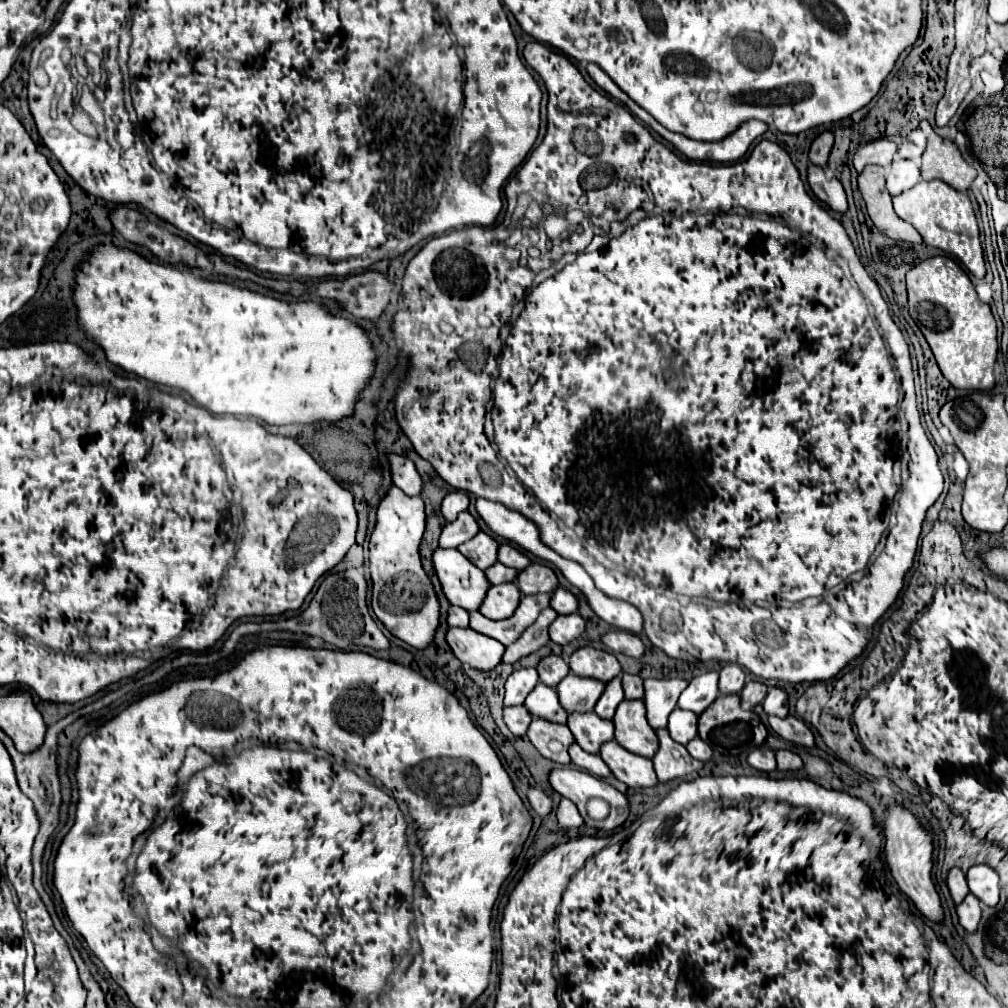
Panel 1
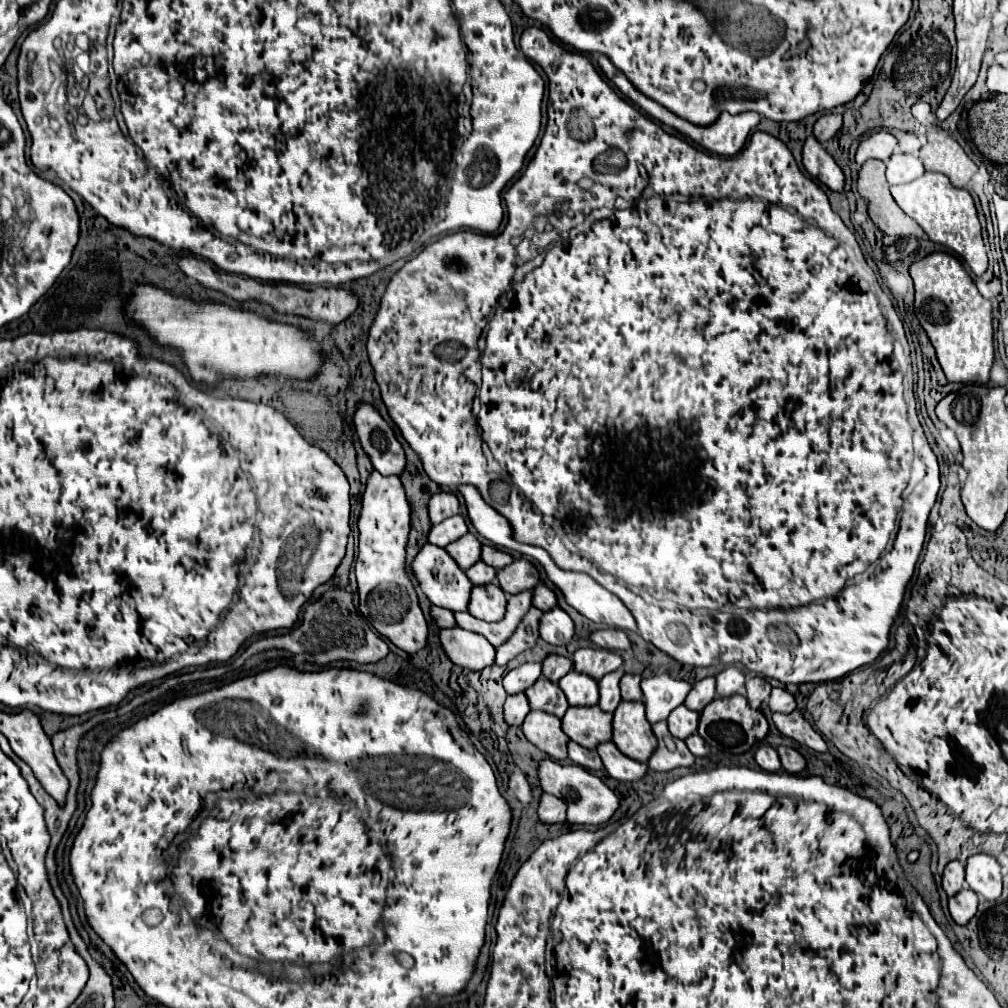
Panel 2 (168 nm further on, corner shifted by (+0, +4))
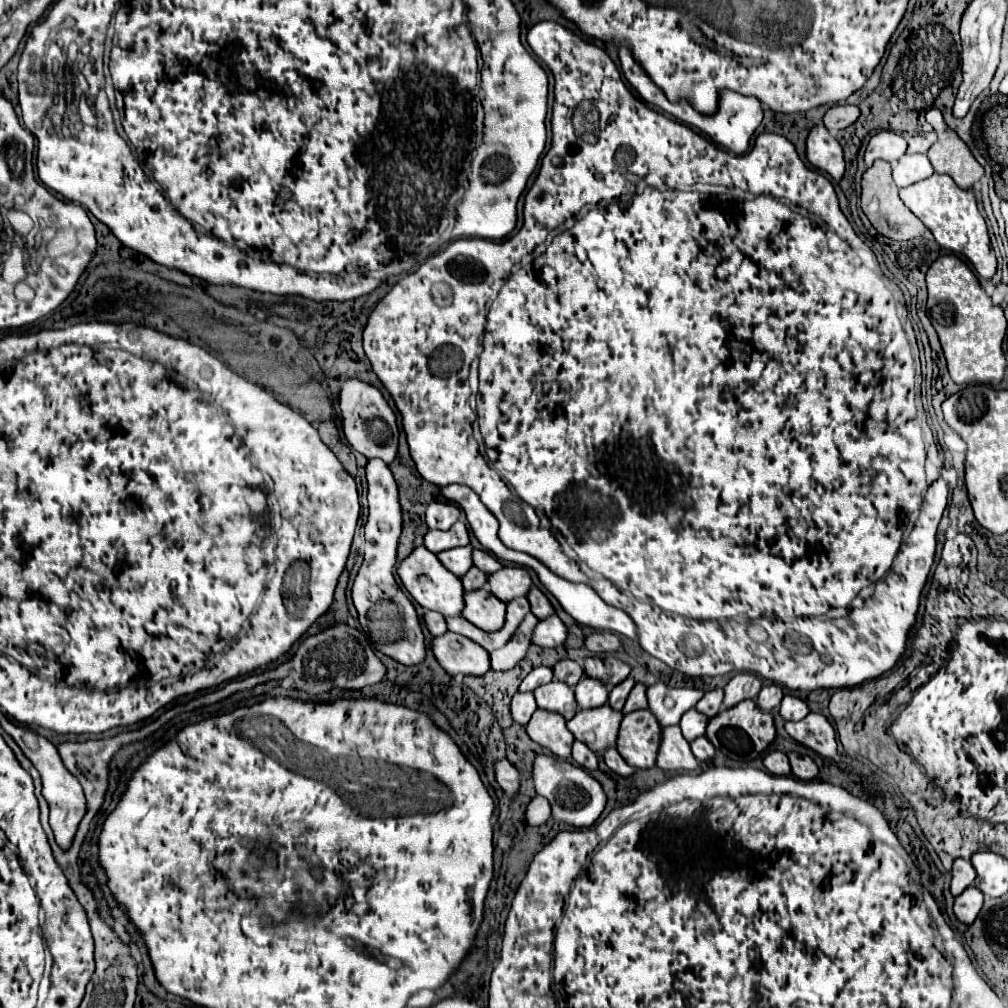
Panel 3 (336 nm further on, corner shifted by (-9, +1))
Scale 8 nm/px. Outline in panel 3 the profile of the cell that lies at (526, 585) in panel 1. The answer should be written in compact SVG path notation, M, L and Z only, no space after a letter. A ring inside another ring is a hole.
M503 567L501 571L489 575L489 591L505 603L527 595L531 585L533 581L525 567Z

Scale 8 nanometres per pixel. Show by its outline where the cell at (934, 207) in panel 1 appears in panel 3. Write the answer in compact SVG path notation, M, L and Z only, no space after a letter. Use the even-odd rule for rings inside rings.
M933 173L929 179L901 189L899 197L925 223L925 227L933 233L935 241L941 247L961 253L983 279L991 279L995 275L995 267L997 267L995 253L991 249L985 219L981 217L981 213L977 209L977 201L975 201L975 195L971 189L965 191L965 189L957 187L949 175Z

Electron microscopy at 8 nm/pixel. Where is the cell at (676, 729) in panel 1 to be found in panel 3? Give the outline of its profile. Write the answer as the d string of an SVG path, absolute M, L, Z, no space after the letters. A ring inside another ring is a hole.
M689 709L689 713L683 715L679 727L681 727L681 731L683 731L683 737L685 737L687 741L693 741L693 739L705 735L707 723L709 723L709 717L707 717L707 715L699 713L697 709Z

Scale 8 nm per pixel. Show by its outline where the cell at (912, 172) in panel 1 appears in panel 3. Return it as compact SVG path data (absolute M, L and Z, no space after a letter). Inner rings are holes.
M903 155L895 165L893 165L893 179L897 187L907 187L913 185L917 181L923 181L927 177L931 177L933 165L929 163L927 155Z

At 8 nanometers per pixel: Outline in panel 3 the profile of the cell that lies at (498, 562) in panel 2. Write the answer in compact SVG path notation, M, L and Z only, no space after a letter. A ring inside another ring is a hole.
M475 549L475 551L473 551L473 563L475 563L475 567L479 567L481 571L485 571L487 575L491 575L491 573L495 573L495 571L499 571L499 569L503 567L499 559L495 559L491 553L487 553L487 551L483 551L483 549Z

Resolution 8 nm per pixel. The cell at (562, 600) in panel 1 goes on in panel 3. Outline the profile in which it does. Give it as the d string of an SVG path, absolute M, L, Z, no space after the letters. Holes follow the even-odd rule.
M531 587L527 599L529 599L529 603L531 603L531 611L533 611L533 615L537 615L539 619L545 619L545 617L549 617L549 615L555 613L551 601L547 599L547 595L545 595L541 589Z

